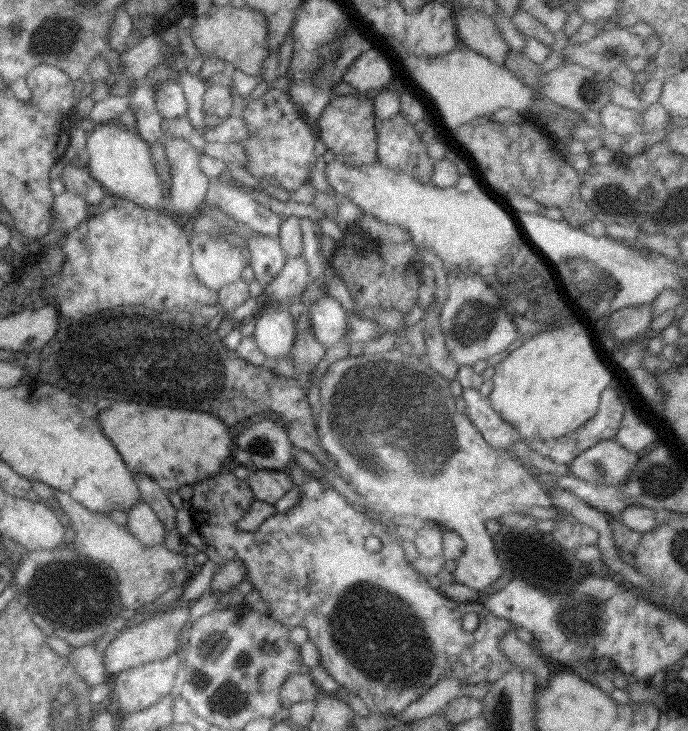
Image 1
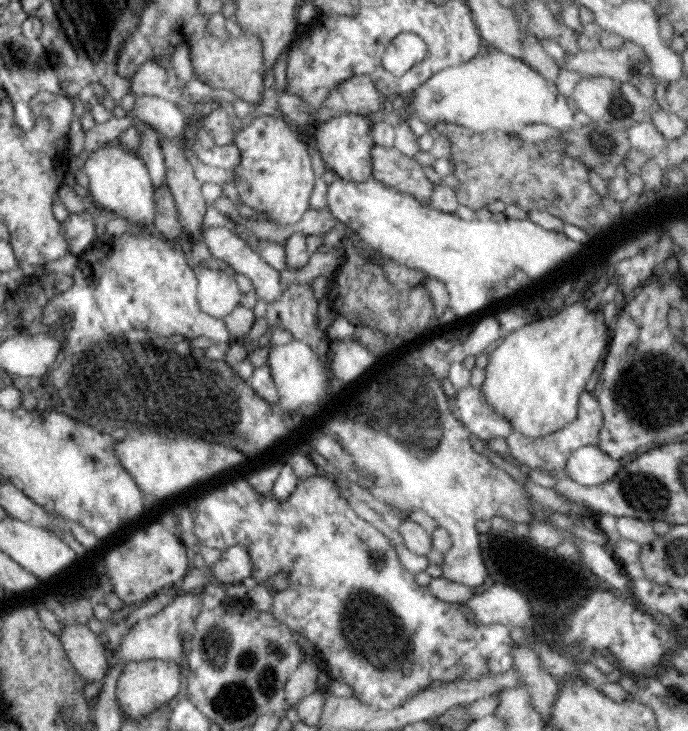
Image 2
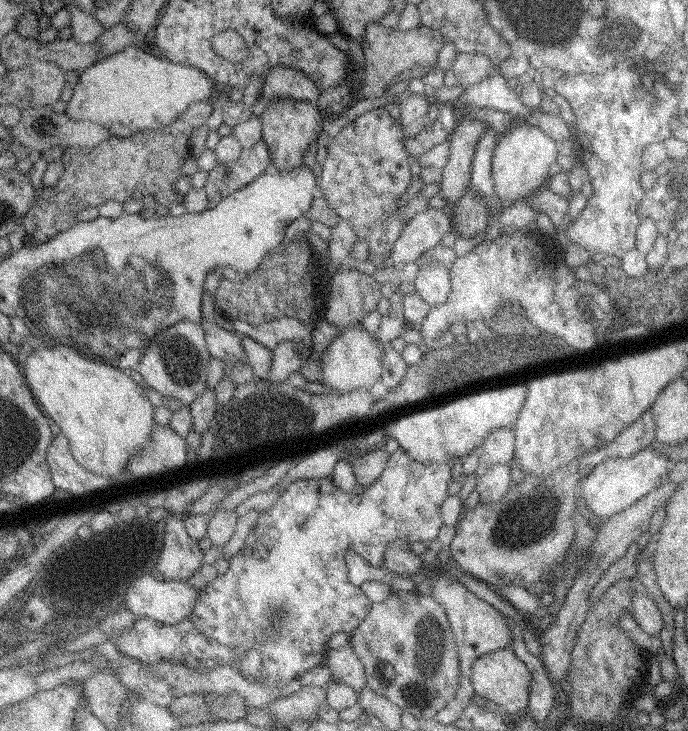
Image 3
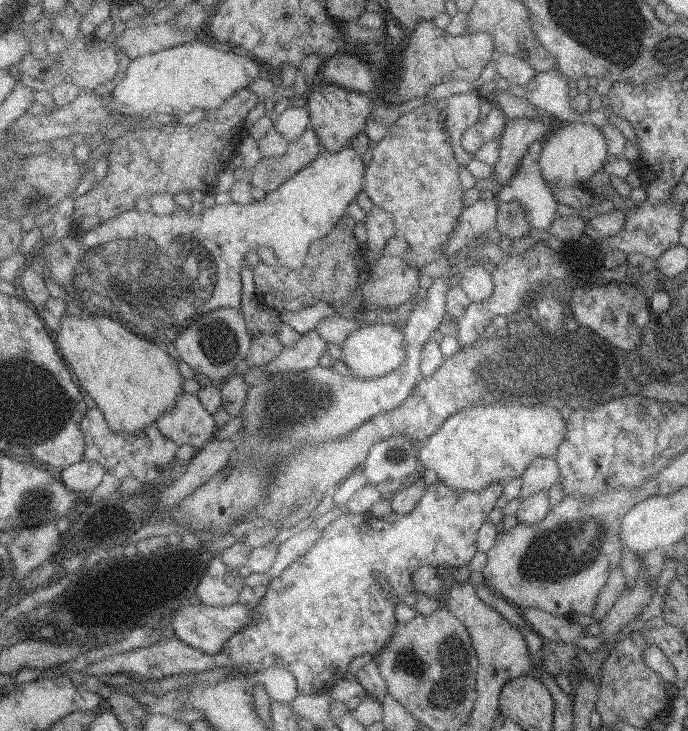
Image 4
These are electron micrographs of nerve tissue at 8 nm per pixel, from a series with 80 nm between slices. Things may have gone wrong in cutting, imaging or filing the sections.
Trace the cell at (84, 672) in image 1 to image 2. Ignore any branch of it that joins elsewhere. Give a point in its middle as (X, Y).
(90, 655)

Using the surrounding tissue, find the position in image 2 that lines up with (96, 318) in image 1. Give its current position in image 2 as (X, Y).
(103, 347)

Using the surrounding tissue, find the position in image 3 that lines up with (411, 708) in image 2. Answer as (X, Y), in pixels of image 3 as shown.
(242, 701)

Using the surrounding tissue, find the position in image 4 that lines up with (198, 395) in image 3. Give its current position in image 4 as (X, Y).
(234, 373)

